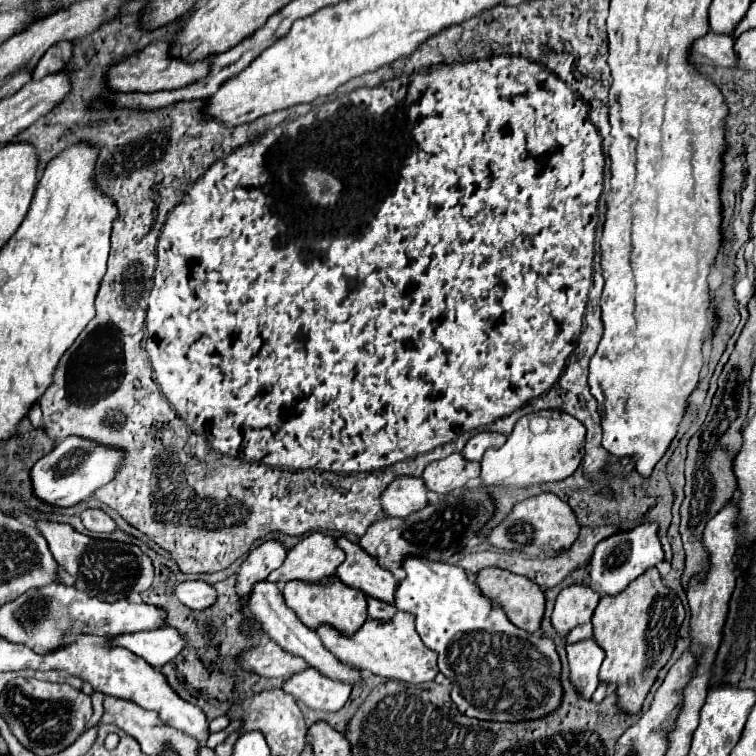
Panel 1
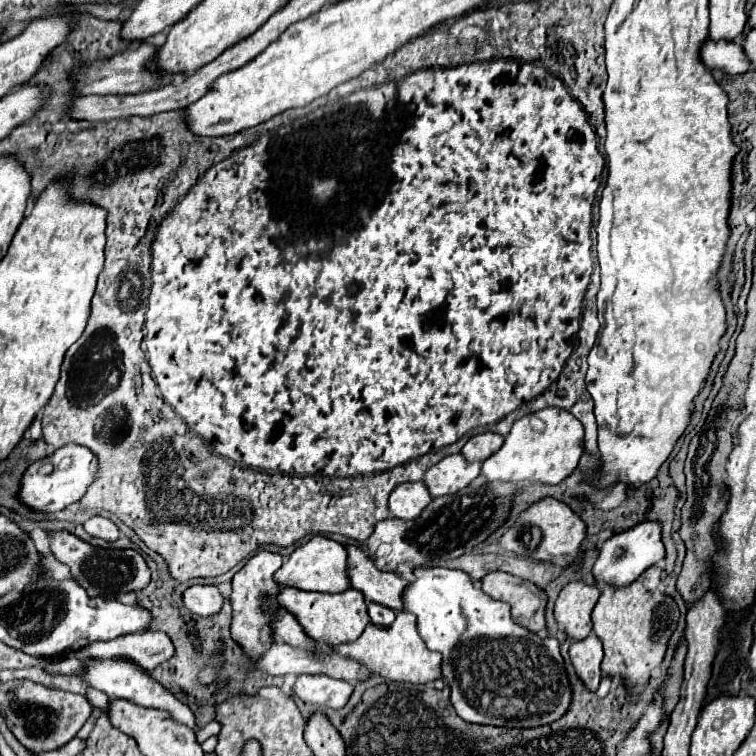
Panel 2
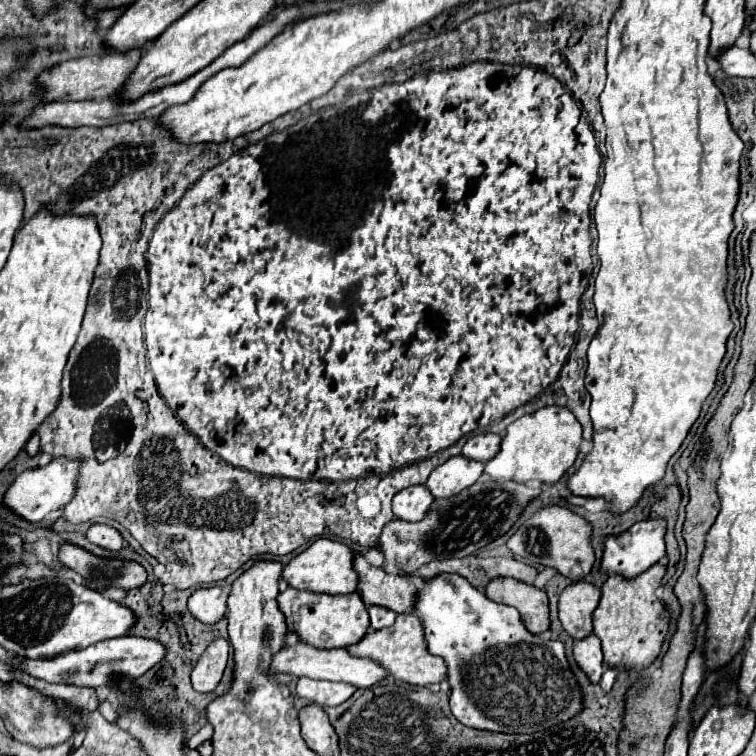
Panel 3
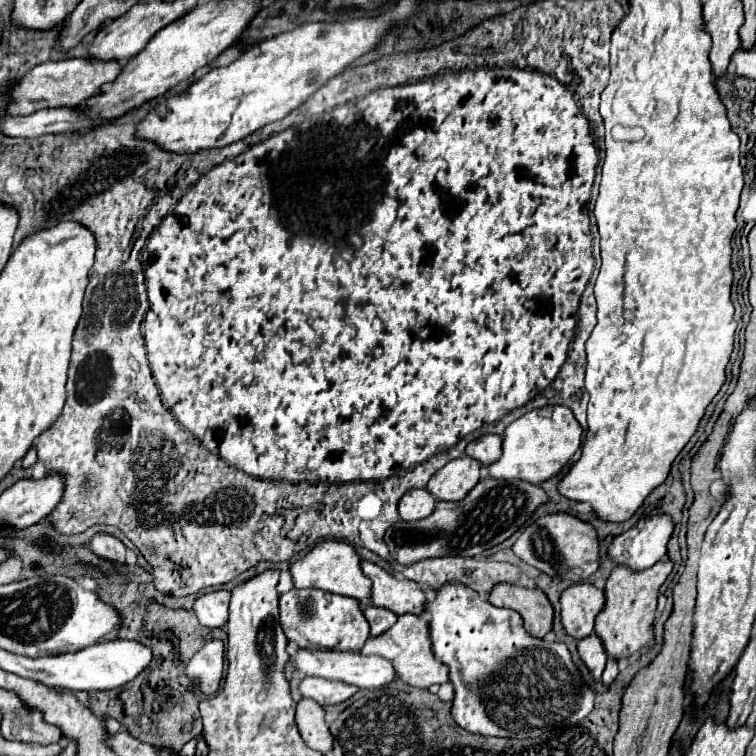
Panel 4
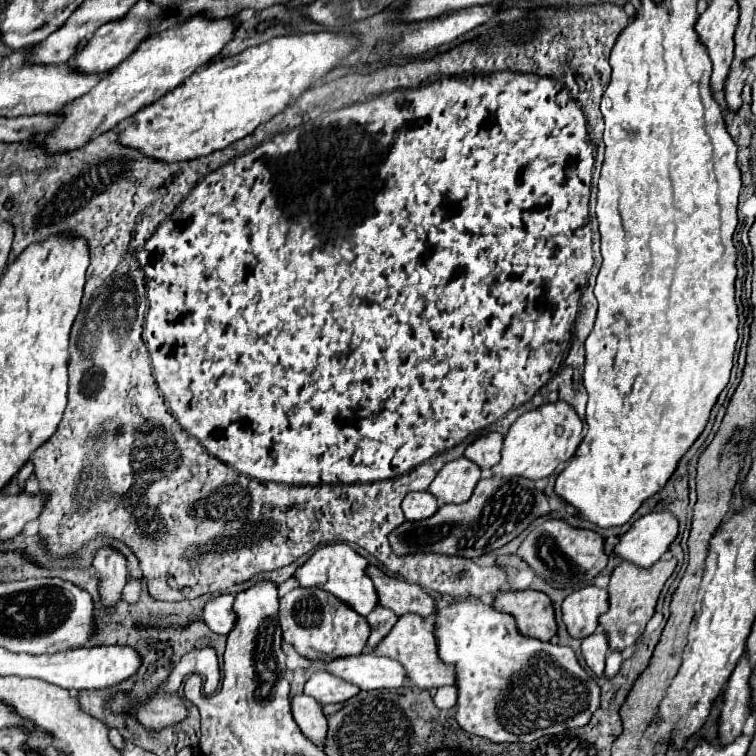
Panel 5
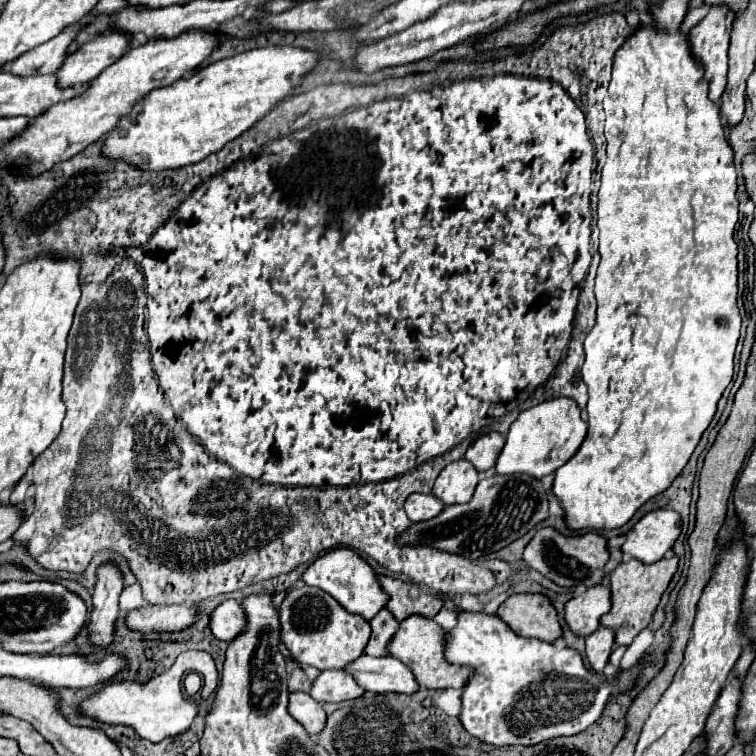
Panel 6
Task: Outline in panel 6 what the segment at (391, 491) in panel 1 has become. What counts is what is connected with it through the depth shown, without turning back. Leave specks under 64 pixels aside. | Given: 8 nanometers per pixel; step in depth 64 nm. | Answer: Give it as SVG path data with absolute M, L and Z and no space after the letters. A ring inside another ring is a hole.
M412 494L412 496L408 496L408 500L404 504L406 514L412 522L430 520L430 518L438 516L444 510L444 506L446 504L432 494Z

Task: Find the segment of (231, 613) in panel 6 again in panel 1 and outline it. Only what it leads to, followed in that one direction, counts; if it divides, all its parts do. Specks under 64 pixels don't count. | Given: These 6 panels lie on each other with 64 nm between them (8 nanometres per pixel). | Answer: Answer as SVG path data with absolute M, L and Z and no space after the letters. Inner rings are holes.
M192 580L192 582L178 584L176 586L176 596L184 606L188 606L190 610L196 610L196 612L208 610L216 602L216 590L202 580Z

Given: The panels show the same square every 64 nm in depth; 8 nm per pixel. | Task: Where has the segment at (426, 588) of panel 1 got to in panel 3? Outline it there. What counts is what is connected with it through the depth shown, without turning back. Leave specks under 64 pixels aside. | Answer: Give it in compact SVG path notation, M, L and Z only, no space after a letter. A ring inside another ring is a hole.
M456 574L426 580L414 608L422 614L428 650L440 656L448 666L448 682L452 686L450 710L464 726L504 734L534 734L564 724L584 710L584 694L570 670L564 644L560 640L542 640L530 634L516 608L488 600L484 592Z

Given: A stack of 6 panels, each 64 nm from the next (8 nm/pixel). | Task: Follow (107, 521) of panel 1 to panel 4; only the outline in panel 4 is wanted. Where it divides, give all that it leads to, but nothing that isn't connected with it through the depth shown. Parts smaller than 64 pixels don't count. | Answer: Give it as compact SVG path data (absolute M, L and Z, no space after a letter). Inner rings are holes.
M94 534L90 544L92 544L92 552L98 558L108 560L112 564L124 564L126 562L126 548L118 538L114 538L110 534Z

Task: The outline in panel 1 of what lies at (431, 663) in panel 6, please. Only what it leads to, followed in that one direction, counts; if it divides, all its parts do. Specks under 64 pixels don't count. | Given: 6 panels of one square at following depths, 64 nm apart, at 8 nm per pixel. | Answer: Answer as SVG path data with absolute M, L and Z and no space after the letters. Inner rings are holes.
M398 610L396 616L392 618L392 622L366 620L364 626L360 628L360 632L356 632L356 636L352 636L352 638L340 636L340 632L336 632L334 628L328 628L326 624L320 626L316 632L318 632L322 644L340 662L344 662L348 666L354 666L354 668L368 670L368 672L384 676L388 680L402 680L402 682L410 682L410 684L422 684L422 682L434 680L436 674L438 674L438 666L436 666L438 654L432 652L430 648L426 648L424 642L420 640L420 636L416 636L414 616L408 614L408 612Z

